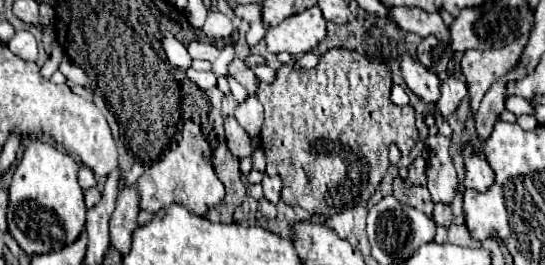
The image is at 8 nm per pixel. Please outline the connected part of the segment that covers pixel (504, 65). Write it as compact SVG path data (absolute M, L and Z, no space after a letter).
M521 37L521 39L517 39L515 43L511 43L503 49L465 51L461 69L463 69L463 75L467 79L469 97L471 97L471 111L473 113L477 111L479 101L487 93L487 89L499 77L503 77L509 69L515 67L525 43L527 43L527 37Z

